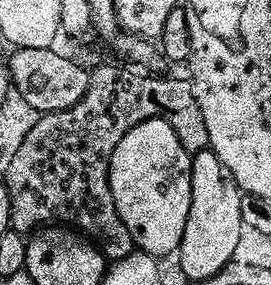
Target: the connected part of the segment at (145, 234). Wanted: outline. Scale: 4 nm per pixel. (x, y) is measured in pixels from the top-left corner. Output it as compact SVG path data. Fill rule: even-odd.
M153 119L133 127L121 143L117 143L117 151L113 151L111 160L111 190L117 203L117 211L129 227L129 235L133 235L138 252L147 253L153 258L164 259L178 254L183 236L185 223L189 223L189 207L193 203L193 167L192 154L185 151L181 139L177 139L177 131L169 123L161 119Z

